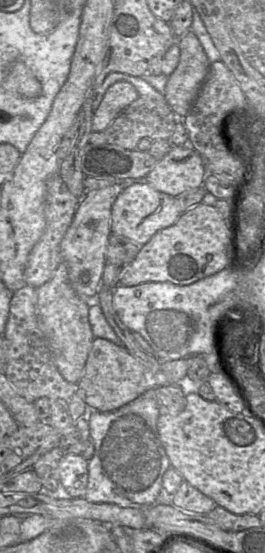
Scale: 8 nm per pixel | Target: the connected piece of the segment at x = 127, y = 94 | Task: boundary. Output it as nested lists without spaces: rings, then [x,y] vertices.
[[[119,81],[111,85],[95,110],[92,130],[105,130],[113,120],[132,102],[139,98],[136,88],[129,82]]]

